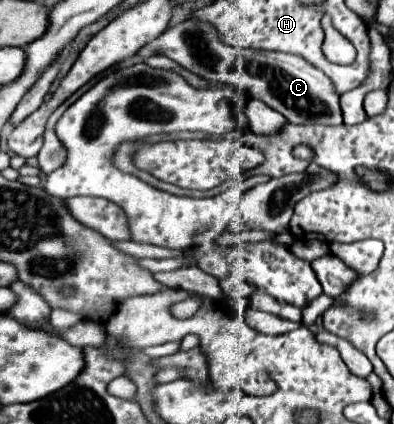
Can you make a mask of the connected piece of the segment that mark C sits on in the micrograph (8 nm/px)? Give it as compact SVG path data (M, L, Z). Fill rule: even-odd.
M193 18L179 22L167 28L161 36L157 36L149 44L145 44L137 54L119 62L117 68L143 62L143 58L153 54L163 54L205 80L225 82L233 84L239 90L247 90L249 96L281 112L291 124L339 126L343 122L339 110L339 96L325 72L321 72L319 68L315 68L311 62L307 62L303 56L297 54L251 50L251 48L239 52L239 48L227 46L209 22L199 22L199 20L195 22Z

